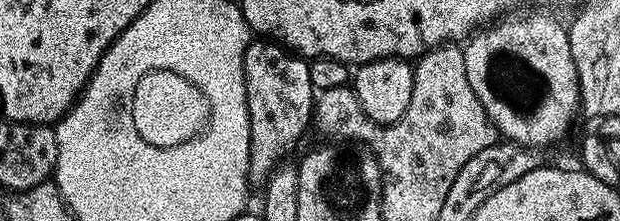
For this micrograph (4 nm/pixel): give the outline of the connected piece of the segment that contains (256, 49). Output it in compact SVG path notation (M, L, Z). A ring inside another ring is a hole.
M254 39L244 51L244 79L250 120L250 180L265 183L301 143L306 128L311 128L316 90L310 74L310 61L273 39Z

